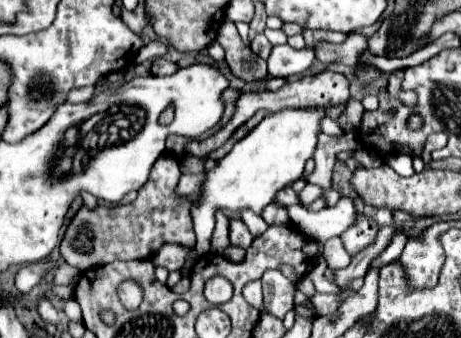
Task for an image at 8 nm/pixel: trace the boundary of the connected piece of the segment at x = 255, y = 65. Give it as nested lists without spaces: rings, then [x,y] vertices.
[[[230,19],[222,23],[216,41],[224,47],[225,61],[238,79],[242,79],[244,83],[266,81],[266,61],[244,47],[238,29]]]

